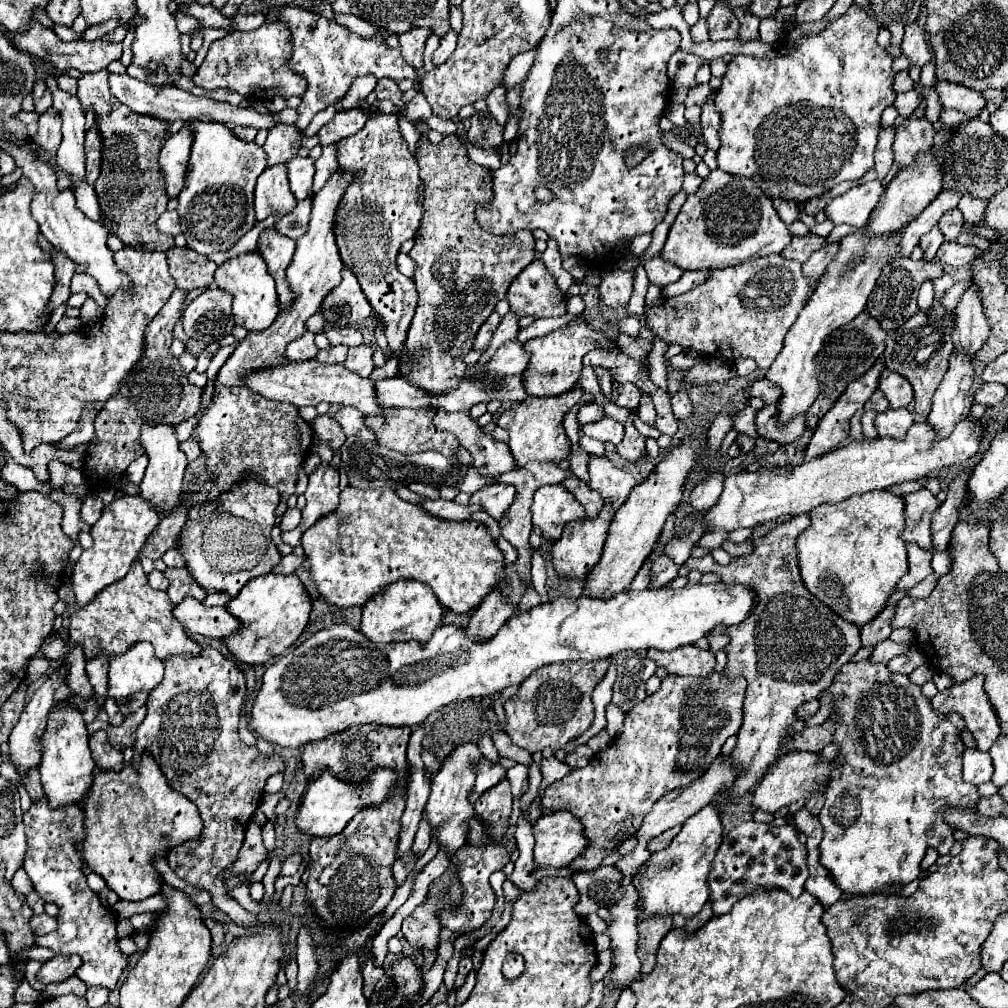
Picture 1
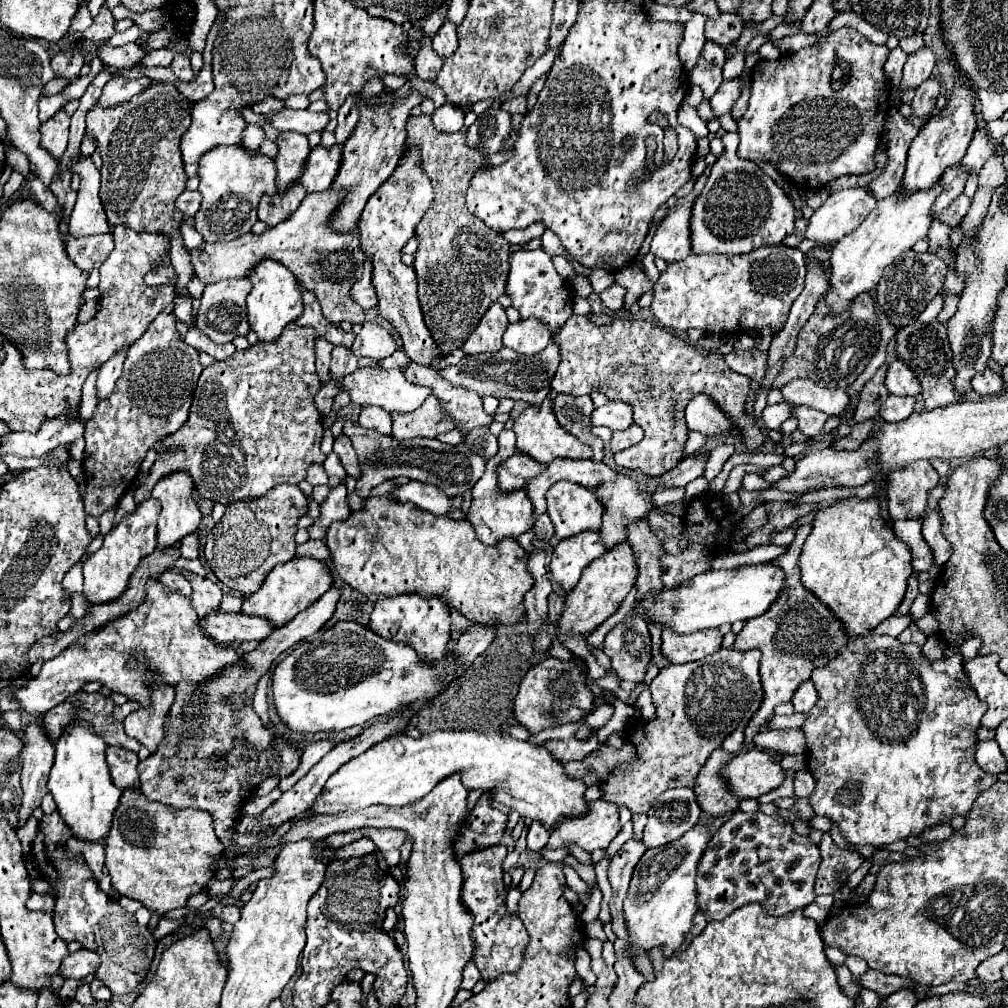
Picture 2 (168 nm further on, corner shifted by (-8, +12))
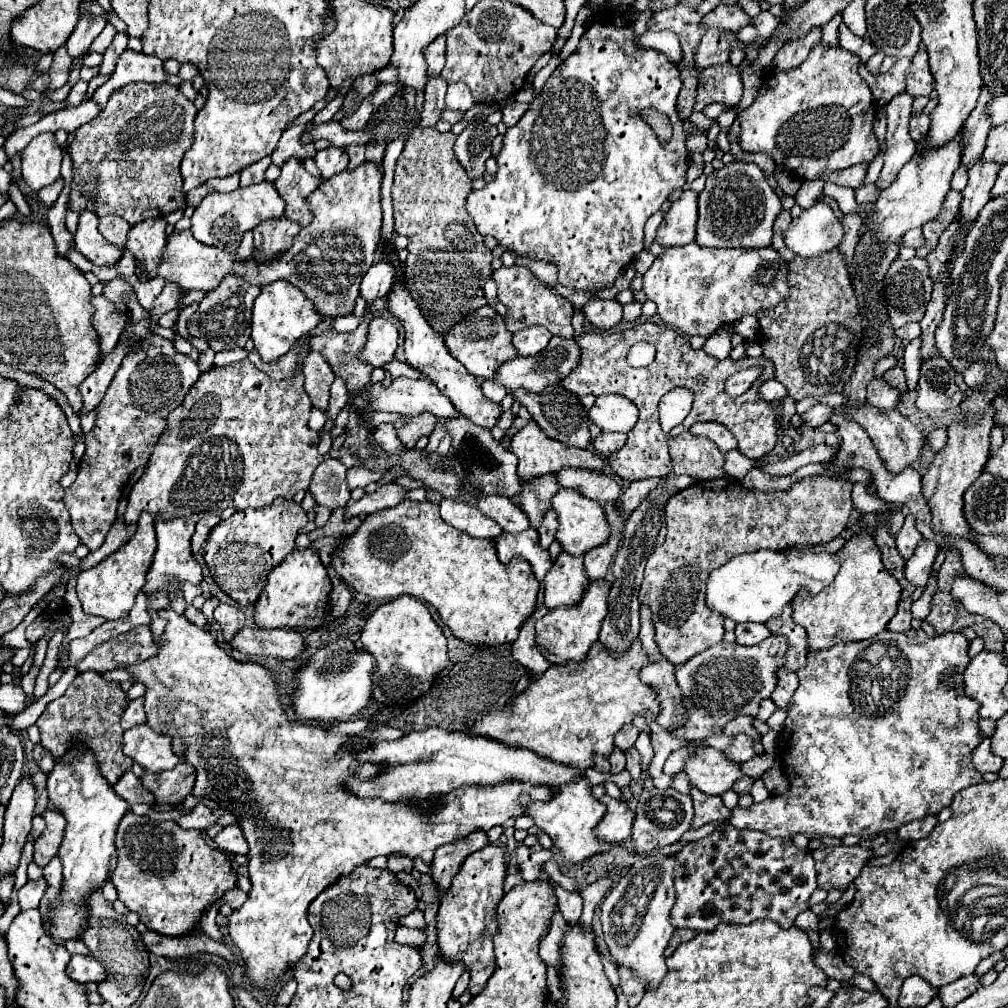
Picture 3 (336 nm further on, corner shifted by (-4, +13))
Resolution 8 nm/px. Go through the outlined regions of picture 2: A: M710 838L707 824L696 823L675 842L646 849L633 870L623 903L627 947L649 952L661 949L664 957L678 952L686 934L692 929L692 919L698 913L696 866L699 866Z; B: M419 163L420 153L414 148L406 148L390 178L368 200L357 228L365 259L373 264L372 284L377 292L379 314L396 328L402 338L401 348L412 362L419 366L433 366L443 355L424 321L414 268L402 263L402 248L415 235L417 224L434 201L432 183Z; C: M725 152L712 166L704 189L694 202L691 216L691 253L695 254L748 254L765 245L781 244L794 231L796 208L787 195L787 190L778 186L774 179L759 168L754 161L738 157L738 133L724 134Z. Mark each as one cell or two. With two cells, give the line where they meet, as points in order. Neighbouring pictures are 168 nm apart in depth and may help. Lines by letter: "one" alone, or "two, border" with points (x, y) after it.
A: one
B: one
C: one

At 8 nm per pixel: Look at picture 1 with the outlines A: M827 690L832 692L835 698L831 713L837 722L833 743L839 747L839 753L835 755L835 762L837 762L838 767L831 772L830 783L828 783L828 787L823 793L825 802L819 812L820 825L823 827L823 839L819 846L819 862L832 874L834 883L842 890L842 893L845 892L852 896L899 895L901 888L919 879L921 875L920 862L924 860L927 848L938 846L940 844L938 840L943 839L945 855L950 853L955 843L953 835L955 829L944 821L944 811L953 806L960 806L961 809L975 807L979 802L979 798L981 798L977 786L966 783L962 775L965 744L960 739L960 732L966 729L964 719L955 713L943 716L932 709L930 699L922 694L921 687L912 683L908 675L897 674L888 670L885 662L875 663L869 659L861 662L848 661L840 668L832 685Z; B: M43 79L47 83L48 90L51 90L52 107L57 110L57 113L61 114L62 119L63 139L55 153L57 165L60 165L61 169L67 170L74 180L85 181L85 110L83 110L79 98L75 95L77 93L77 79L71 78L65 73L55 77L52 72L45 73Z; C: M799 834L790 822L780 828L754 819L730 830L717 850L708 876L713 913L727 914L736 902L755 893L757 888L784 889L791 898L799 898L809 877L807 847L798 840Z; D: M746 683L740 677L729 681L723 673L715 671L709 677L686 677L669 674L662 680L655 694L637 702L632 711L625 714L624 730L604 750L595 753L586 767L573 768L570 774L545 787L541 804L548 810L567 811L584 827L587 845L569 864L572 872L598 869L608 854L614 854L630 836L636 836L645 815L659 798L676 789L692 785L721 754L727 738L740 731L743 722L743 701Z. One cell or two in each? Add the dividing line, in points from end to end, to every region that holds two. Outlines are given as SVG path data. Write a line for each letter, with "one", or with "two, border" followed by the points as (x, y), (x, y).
A: one
B: two, border (57, 77), (56, 83), (62, 89), (74, 94)
C: one
D: one

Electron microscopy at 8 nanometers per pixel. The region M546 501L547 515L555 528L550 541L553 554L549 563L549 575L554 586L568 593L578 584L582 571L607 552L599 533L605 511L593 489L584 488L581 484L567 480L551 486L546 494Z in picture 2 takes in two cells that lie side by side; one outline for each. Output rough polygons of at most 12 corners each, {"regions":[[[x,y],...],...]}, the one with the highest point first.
{"regions":[[[562,480],[546,494],[550,547],[599,532],[604,507],[593,489]],[[599,532],[553,547],[551,581],[568,593],[605,552]]]}

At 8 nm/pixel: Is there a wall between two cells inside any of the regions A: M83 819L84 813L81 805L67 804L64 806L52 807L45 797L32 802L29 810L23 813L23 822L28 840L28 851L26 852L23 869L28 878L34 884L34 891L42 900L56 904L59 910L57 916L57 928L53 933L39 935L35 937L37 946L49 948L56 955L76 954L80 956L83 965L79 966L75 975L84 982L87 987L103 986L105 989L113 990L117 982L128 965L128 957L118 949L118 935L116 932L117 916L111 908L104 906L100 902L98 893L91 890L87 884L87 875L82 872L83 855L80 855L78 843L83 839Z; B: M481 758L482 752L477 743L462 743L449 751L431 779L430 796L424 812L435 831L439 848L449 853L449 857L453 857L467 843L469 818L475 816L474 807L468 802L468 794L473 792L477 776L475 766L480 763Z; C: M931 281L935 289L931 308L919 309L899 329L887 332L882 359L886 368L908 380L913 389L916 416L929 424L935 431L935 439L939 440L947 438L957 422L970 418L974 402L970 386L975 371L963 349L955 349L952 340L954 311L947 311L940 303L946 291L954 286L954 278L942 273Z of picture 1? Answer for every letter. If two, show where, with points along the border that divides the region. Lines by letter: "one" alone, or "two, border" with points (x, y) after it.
A: one
B: one
C: two, border (954, 348), (949, 355), (948, 367), (943, 378), (931, 398), (929, 414), (924, 420)

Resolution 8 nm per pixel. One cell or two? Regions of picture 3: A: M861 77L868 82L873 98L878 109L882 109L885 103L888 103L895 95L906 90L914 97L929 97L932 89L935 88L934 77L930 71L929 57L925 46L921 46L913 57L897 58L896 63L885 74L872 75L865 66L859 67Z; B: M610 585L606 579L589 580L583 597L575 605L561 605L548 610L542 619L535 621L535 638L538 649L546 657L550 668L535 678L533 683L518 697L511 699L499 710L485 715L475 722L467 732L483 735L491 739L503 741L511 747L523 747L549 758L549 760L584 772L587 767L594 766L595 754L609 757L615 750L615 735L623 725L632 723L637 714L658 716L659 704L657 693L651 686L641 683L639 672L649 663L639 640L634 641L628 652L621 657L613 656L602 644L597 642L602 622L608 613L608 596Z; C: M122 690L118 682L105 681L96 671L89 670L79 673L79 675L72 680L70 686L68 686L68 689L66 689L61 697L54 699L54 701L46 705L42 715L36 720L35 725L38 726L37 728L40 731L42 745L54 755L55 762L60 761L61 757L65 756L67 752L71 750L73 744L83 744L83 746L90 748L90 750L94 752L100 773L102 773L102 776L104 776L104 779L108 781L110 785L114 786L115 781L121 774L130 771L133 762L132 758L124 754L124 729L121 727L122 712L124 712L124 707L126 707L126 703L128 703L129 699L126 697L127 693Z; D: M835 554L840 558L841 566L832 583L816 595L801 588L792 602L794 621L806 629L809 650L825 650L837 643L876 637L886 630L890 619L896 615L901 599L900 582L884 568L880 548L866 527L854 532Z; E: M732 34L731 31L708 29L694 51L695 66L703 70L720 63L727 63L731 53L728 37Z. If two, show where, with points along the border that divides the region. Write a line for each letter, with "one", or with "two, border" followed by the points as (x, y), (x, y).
A: two, border (913, 57), (905, 73), (905, 89)
B: two, border (596, 642), (580, 661), (570, 660), (563, 664), (550, 664)
C: one
D: one
E: one

